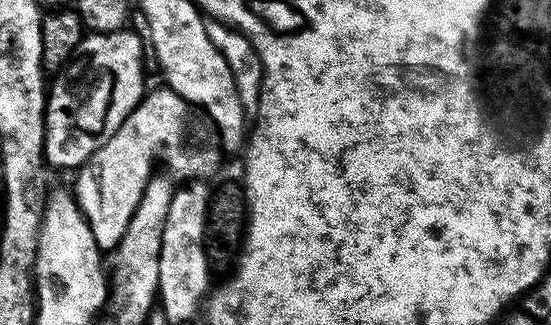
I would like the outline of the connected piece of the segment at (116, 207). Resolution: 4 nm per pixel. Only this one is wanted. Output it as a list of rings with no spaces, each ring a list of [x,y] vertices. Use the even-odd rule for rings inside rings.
[[[160,85],[156,91],[148,90],[142,101],[129,113],[129,117],[125,117],[121,126],[108,137],[98,150],[94,151],[83,167],[76,172],[77,179],[75,189],[73,188],[73,196],[90,225],[100,250],[114,250],[122,240],[134,211],[138,209],[138,203],[142,199],[147,182],[153,176],[151,158],[154,155],[160,155],[163,158],[164,165],[172,172],[167,171],[176,180],[185,179],[181,181],[199,181],[205,177],[202,175],[213,174],[219,155],[221,156],[216,128],[192,104],[166,85]]]

